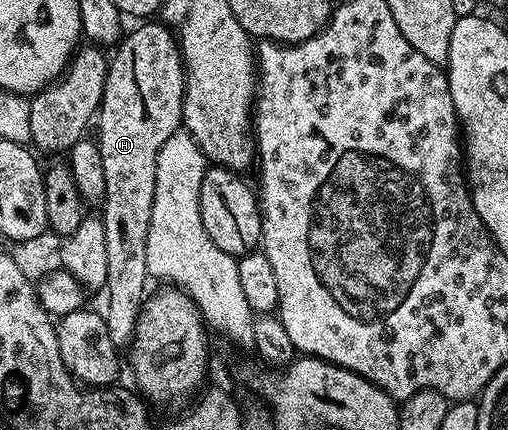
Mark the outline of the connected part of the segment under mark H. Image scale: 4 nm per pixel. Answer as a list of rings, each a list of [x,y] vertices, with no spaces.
[[[155,23],[136,24],[139,26],[132,33],[130,30],[122,44],[114,50],[114,53],[116,52],[115,57],[113,53],[107,66],[105,91],[103,92],[103,98],[99,104],[99,112],[97,114],[97,125],[99,121],[99,165],[103,168],[103,213],[101,212],[101,220],[105,227],[105,251],[109,262],[109,275],[105,286],[105,294],[107,293],[105,316],[109,327],[109,335],[113,335],[113,343],[116,347],[130,346],[131,340],[135,338],[135,324],[139,318],[140,311],[143,309],[145,294],[148,292],[147,281],[149,282],[149,274],[147,271],[147,260],[145,259],[145,247],[149,247],[149,219],[153,215],[153,195],[155,194],[155,184],[157,183],[157,155],[161,151],[161,147],[165,147],[165,139],[169,139],[169,135],[180,132],[183,124],[183,95],[187,91],[183,54],[179,51],[179,42],[176,34],[166,24],[151,24]]]

